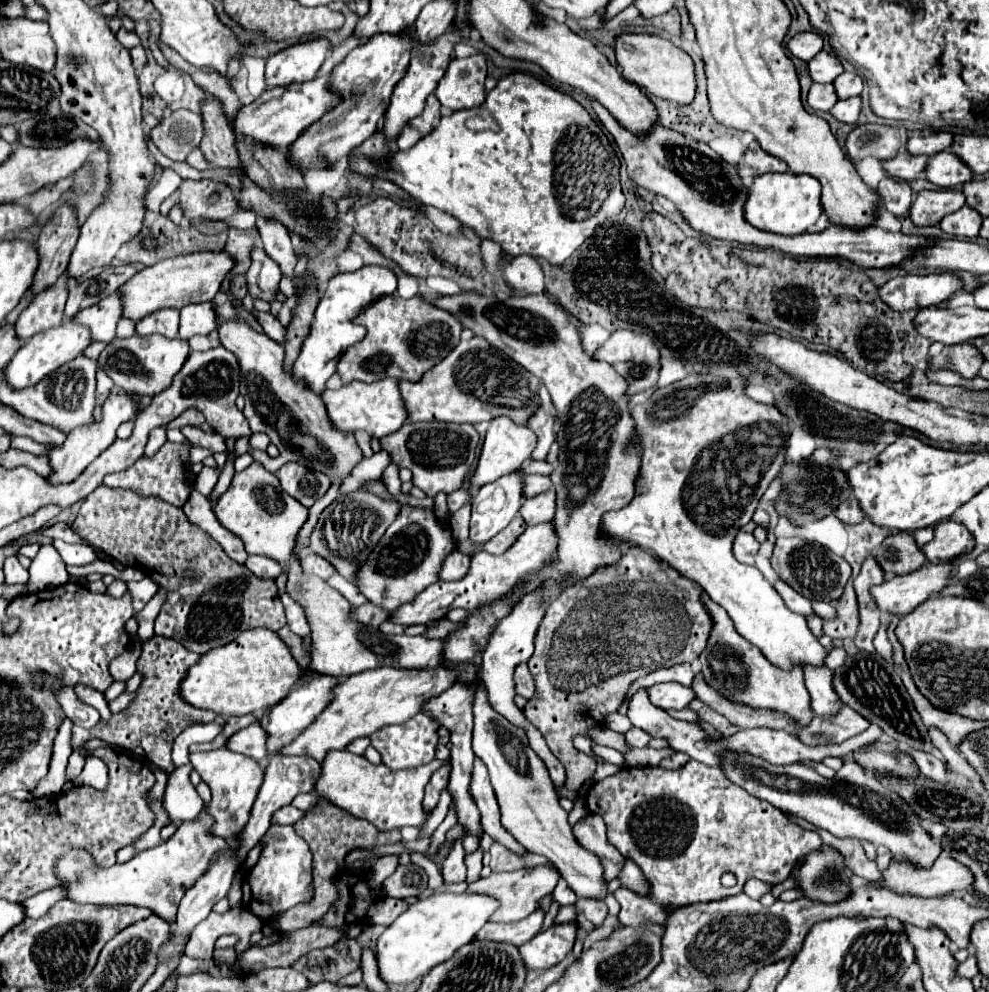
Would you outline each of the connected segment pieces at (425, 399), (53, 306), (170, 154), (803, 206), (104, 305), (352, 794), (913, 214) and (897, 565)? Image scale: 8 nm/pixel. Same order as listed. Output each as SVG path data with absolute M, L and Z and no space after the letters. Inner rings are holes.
M472 337L460 341L458 347L430 369L422 381L400 381L400 391L408 407L408 421L444 421L444 423L482 423L506 415L514 423L528 423L530 415L540 407L540 379L514 363L508 355L490 347L486 339Z
M64 271L64 275L54 285L46 287L44 291L40 291L30 301L30 305L20 313L20 317L16 321L18 339L26 341L32 335L62 323L62 319L64 319L64 305L66 305L66 299L68 299L66 283L68 283L70 277L72 275L68 271Z
M188 109L172 111L160 119L154 129L150 129L148 137L168 159L186 161L188 153L196 149L204 137L202 115Z
M790 171L766 173L760 177L754 177L748 189L744 219L752 223L756 229L772 231L780 235L800 235L810 225L814 225L820 215L822 215L820 183L810 175L794 175Z
M112 291L106 299L102 299L102 303L96 303L80 311L74 319L92 331L94 341L110 343L116 337L116 325L120 317L122 317L122 301L118 299L118 291Z
M328 751L326 759L322 761L322 775L314 785L316 793L322 799L330 799L336 807L342 807L350 815L358 819L366 819L380 831L394 831L402 827L418 827L422 829L428 813L422 807L424 787L430 781L430 775L442 767L442 761L434 759L422 767L412 767L406 771L394 771L396 779L392 787L382 785L382 775L390 773L386 765L372 765L360 755L348 751Z
M954 189L920 191L910 207L910 219L916 225L938 225L942 217L958 211L964 205L964 195Z
M910 533L888 535L882 541L882 545L874 549L872 555L874 559L878 559L878 565L882 567L884 573L896 573L896 575L916 571L926 561L924 553L920 551Z

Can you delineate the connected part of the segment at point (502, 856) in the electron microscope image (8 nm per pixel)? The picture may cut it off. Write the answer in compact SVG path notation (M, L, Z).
M494 843L490 847L490 869L492 871L516 871L516 869L532 868L540 865L550 865L554 867L548 859L540 855L534 855L534 853L524 853L524 855L518 855L510 849L506 849L504 845L500 843Z

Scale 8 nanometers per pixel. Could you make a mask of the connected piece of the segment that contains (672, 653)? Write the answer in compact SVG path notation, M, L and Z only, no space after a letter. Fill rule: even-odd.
M628 547L616 565L604 567L584 581L568 585L558 599L554 599L536 633L536 651L528 661L536 681L536 695L526 703L524 715L536 725L550 751L566 769L566 789L578 791L584 781L592 779L596 763L590 755L572 747L574 735L586 735L592 727L604 723L604 717L618 709L620 695L630 683L654 669L678 663L692 663L706 647L712 629L712 619L700 603L702 589L698 583L678 575L666 563L646 553L642 547Z

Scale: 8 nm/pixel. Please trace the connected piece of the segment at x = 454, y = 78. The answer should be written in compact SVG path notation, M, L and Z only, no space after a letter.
M482 53L470 55L466 59L454 59L446 75L440 79L434 95L440 105L458 111L474 109L484 103L484 79L486 79L486 61Z

